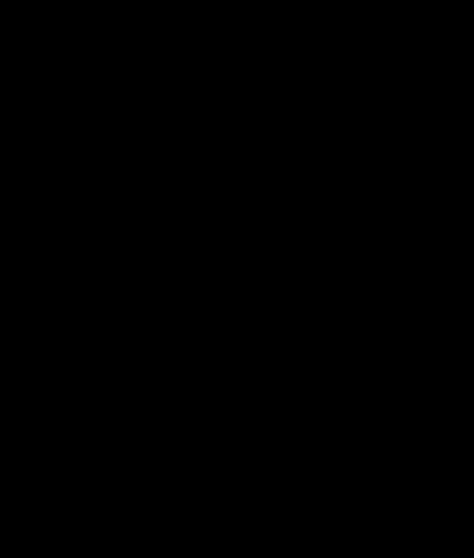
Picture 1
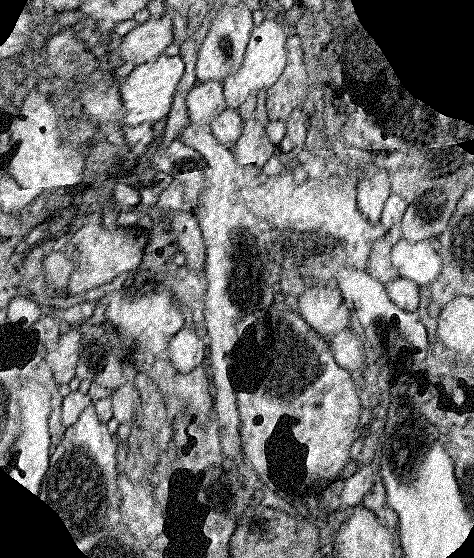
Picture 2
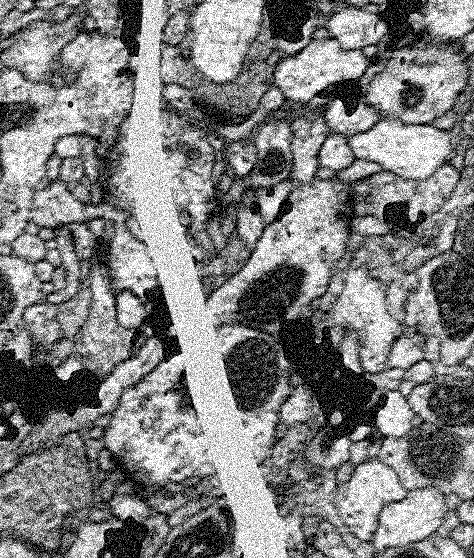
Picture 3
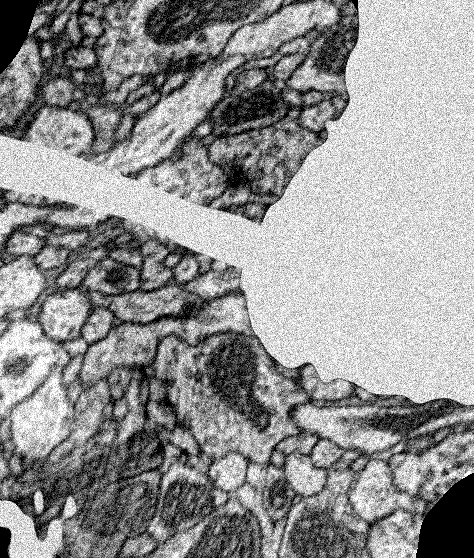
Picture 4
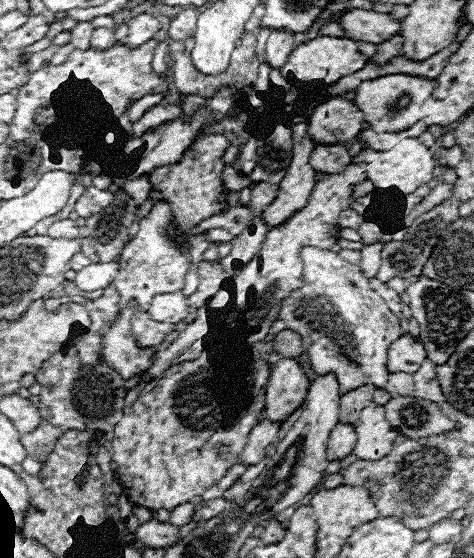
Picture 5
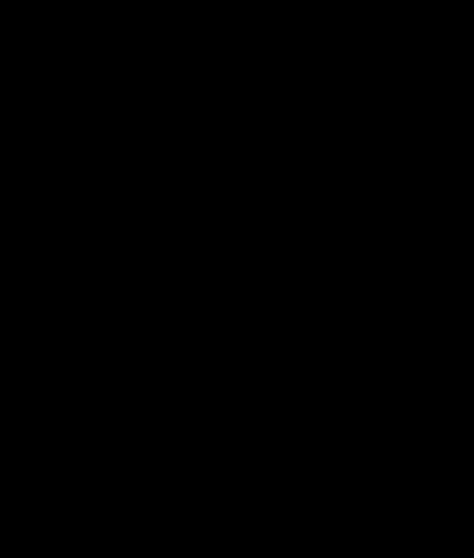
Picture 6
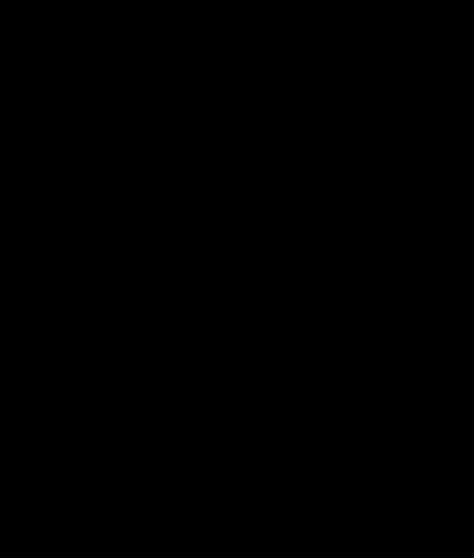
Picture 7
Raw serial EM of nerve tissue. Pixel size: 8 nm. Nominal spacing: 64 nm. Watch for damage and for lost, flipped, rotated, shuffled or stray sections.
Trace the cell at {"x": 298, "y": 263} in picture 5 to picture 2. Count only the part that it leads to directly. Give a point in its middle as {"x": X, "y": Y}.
{"x": 238, "y": 277}

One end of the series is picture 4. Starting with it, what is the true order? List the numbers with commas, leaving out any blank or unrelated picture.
4, 5, 2, 3

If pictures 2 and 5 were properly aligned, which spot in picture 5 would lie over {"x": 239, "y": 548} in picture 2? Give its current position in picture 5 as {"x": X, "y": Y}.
{"x": 69, "y": 442}

